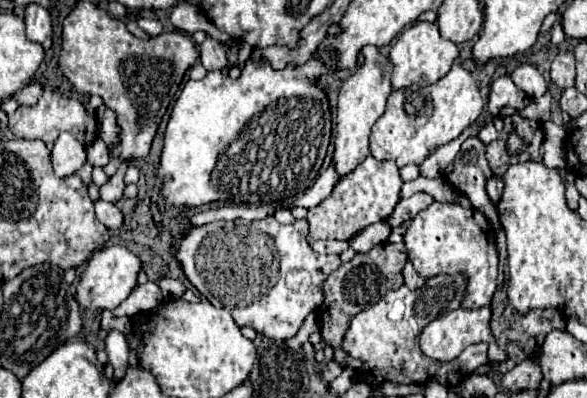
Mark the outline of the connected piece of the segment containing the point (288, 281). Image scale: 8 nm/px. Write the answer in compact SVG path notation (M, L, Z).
M266 216L254 222L210 222L204 226L190 228L188 234L180 236L180 230L186 228L184 218L176 218L170 224L170 234L176 238L176 258L182 262L182 268L188 280L200 290L204 298L212 304L230 310L238 326L252 326L256 332L272 340L292 338L302 326L304 318L322 304L322 284L324 280L340 266L340 256L316 254L308 244L308 222L296 220L290 226L276 222L274 216Z

